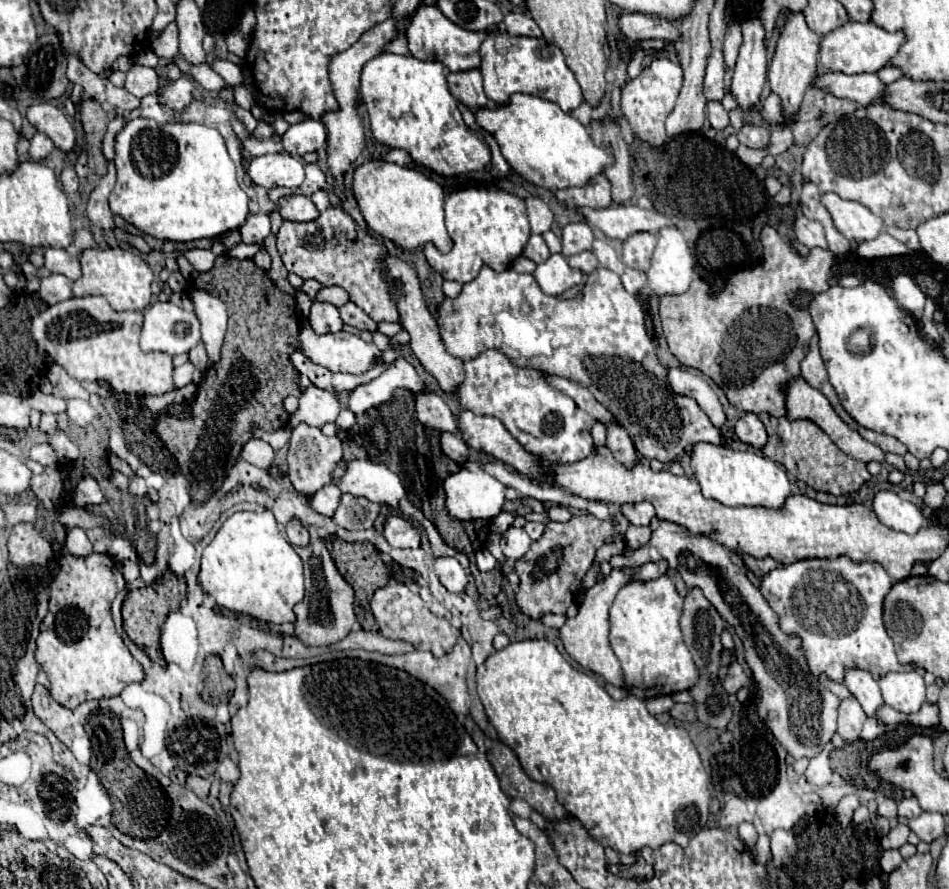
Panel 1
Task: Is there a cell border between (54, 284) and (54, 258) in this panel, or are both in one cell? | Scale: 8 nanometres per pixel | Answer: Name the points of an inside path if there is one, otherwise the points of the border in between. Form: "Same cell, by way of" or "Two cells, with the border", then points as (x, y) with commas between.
Two cells, with the border (50, 274), (65, 275), (65, 277), (68, 277), (72, 282)

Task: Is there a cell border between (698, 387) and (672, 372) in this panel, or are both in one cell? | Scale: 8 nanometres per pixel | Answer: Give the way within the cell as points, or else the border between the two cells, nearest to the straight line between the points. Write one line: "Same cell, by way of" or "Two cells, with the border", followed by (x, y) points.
Same cell, by way of (684, 379)

